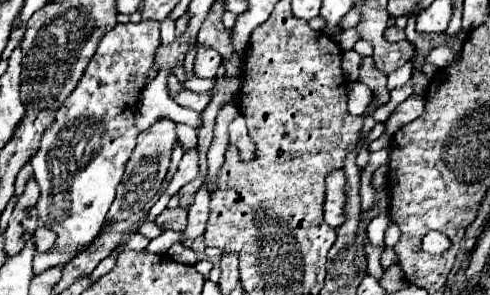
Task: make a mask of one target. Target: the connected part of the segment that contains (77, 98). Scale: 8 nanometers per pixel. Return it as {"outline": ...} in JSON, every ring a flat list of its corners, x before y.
{"outline":[[158,22,116,24,100,40,92,62,84,70,76,90,60,106,52,126,44,130,40,150,30,164,40,186,36,204,40,224,58,232,58,240,50,252,34,258,34,276,70,262,100,234,106,212,114,202,116,186,140,134,134,114,158,46]]}

